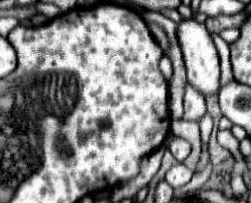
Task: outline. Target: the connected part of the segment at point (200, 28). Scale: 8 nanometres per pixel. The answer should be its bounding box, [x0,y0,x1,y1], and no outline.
[178,18,220,98]

